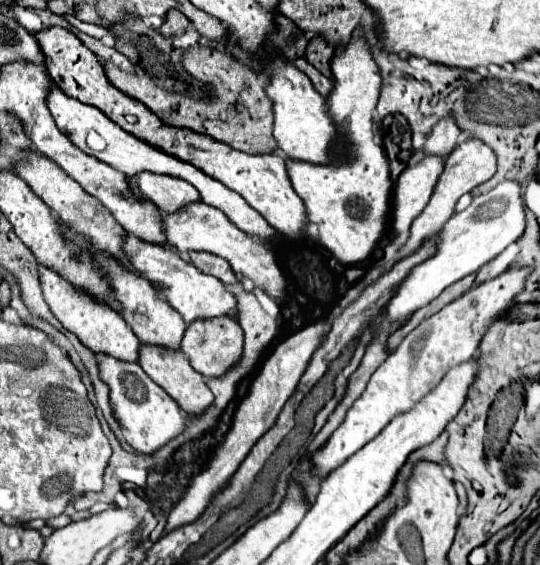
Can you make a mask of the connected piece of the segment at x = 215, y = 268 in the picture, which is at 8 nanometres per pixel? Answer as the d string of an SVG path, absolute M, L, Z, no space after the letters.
M188 252L188 260L192 264L196 264L204 274L212 274L218 280L222 280L224 284L232 284L232 286L238 284L236 274L232 272L230 264L224 258L218 258L218 256L206 254L206 252Z

